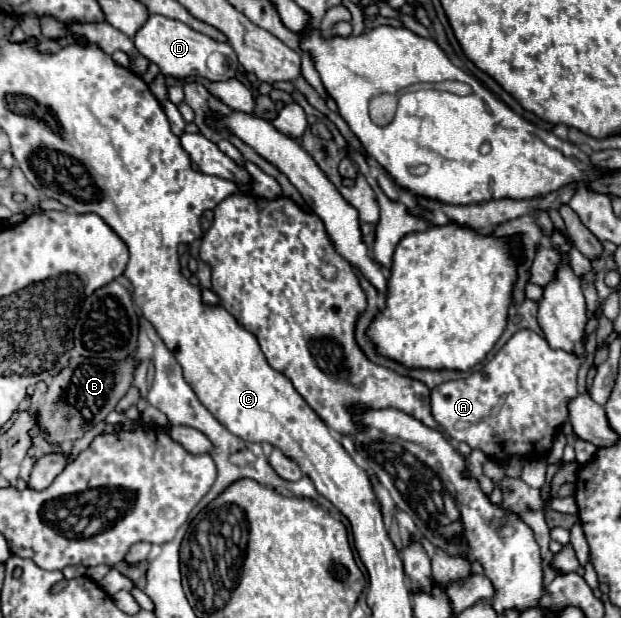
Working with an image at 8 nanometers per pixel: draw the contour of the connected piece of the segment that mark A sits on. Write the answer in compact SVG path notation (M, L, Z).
M530 329L518 331L478 373L470 373L464 379L436 385L432 389L432 415L452 439L464 441L472 449L480 449L490 459L502 461L502 453L504 457L522 455L526 459L544 459L552 449L554 437L568 419L568 403L578 395L576 375L582 363L582 357L552 349L548 341L538 333Z

